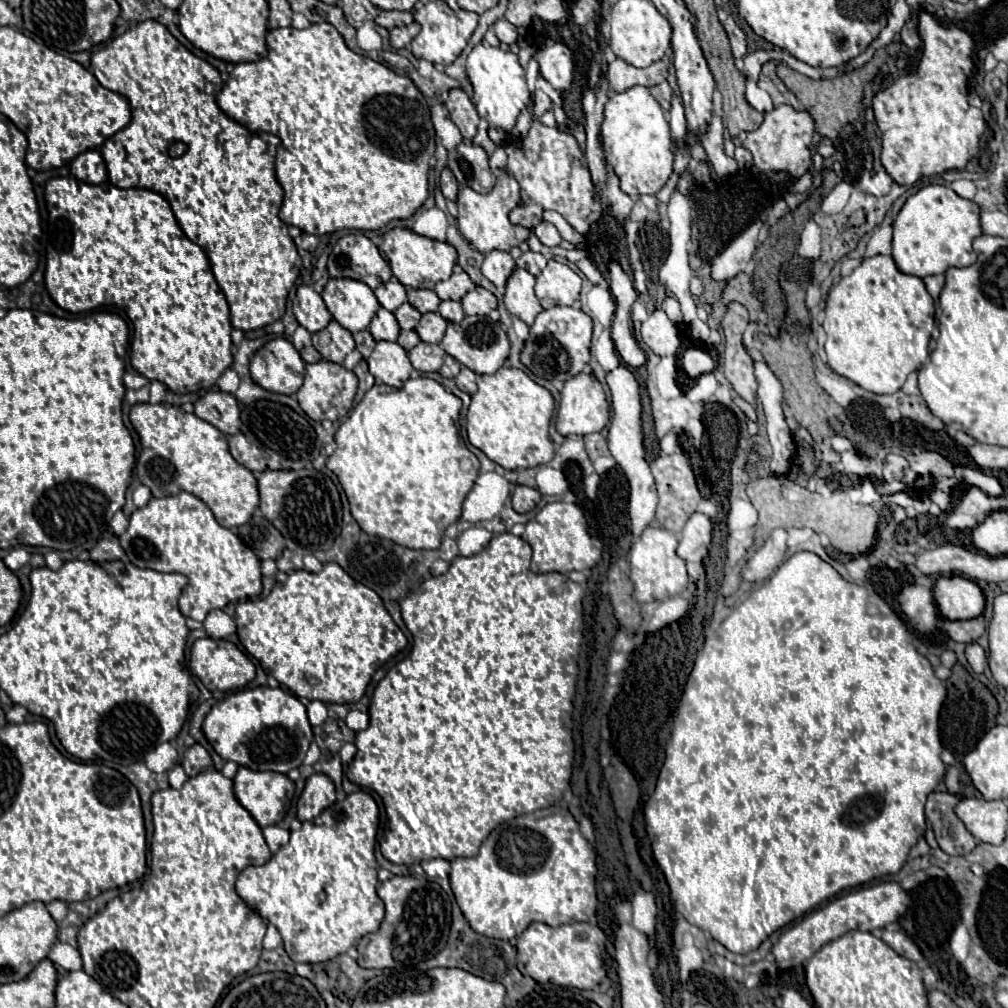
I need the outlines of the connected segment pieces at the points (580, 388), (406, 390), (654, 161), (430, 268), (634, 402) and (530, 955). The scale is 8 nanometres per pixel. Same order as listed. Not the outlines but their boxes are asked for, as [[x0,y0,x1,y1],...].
[[556,374,610,438],[326,376,478,550],[602,86,674,196],[378,228,456,288],[606,364,658,536],[516,922,607,990]]

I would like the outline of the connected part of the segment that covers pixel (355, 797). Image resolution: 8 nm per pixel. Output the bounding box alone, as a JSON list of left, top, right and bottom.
[236,792,384,962]

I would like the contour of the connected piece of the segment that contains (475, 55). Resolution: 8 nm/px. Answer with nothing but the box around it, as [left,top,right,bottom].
[466,42,530,132]

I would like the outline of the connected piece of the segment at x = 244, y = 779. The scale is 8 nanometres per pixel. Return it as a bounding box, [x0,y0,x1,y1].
[234,766,288,828]

